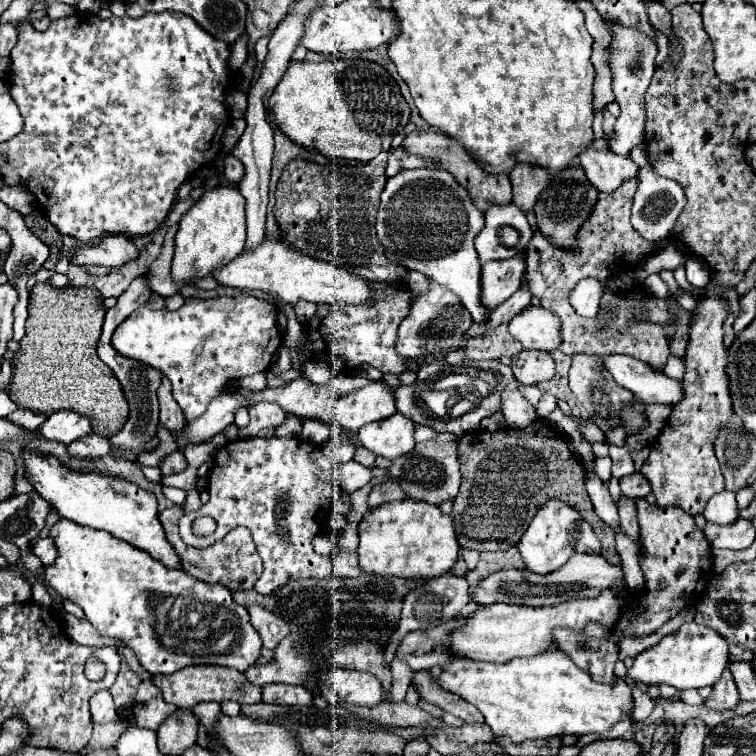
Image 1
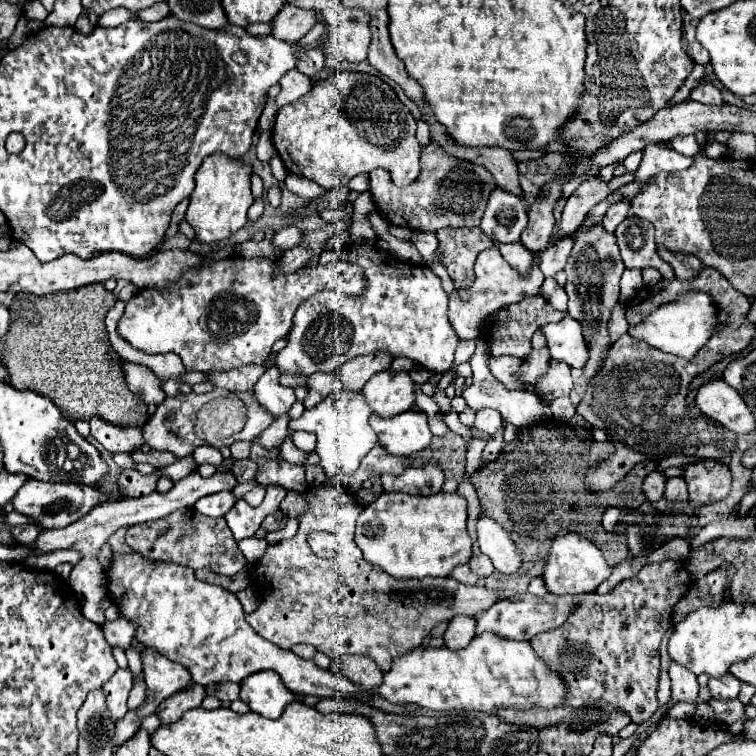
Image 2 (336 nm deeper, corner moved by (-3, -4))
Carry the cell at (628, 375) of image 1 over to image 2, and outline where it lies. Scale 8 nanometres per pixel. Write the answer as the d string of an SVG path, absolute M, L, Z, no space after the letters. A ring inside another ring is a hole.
M712 380L698 388L694 404L730 432L748 434L754 430L754 416L742 396L724 380Z

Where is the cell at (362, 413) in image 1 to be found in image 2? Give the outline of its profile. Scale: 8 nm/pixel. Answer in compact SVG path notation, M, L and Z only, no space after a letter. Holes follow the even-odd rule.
M384 370L366 382L362 394L366 396L366 402L374 414L382 418L392 418L412 408L414 382L406 372L394 374L390 370Z

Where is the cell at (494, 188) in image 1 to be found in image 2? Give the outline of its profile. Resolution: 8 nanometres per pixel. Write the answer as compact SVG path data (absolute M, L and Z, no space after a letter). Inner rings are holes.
M434 140L422 146L420 166L422 166L420 176L412 184L402 188L398 188L392 182L388 170L374 168L370 172L370 190L374 194L374 202L380 214L394 226L406 226L424 232L438 232L440 228L448 228L448 226L452 228L478 226L488 196L494 190L490 174L482 166L450 156Z

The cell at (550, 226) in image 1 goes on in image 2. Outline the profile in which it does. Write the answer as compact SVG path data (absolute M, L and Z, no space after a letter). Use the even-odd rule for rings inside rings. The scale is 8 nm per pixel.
M602 224L594 226L578 226L574 234L570 234L574 240L572 254L566 264L566 292L570 296L568 302L568 314L576 318L582 324L582 334L588 344L588 362L584 366L584 376L586 380L592 380L600 372L600 358L604 352L610 348L610 332L608 332L608 322L612 316L614 306L620 300L620 276L626 270L622 264L620 248L616 244L616 236L608 230L604 230Z

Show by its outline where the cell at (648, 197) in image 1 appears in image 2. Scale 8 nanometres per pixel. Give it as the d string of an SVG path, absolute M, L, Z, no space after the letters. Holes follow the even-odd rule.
M628 218L616 228L616 238L618 238L618 246L620 246L620 254L622 260L626 264L626 268L656 268L660 270L662 278L672 282L674 276L674 268L670 268L668 262L664 262L656 250L654 244L654 226L648 220L642 222L628 222Z

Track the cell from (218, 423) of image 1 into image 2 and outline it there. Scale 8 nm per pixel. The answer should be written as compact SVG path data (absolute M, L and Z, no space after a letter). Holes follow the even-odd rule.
M356 244L342 252L322 252L320 262L330 260L346 260L352 264L358 264L364 270L366 280L366 292L362 296L346 296L338 294L334 290L322 290L310 296L310 300L304 300L292 320L292 330L288 334L288 346L276 356L276 368L282 374L314 374L314 372L336 372L342 364L356 356L366 354L390 354L390 356L406 356L416 366L432 370L432 372L446 372L452 366L454 350L458 346L458 338L454 336L454 330L450 328L450 322L446 320L446 304L448 296L442 288L442 280L426 266L410 266L404 260L398 260L394 254L388 254L388 260L380 256L380 252L370 244Z

